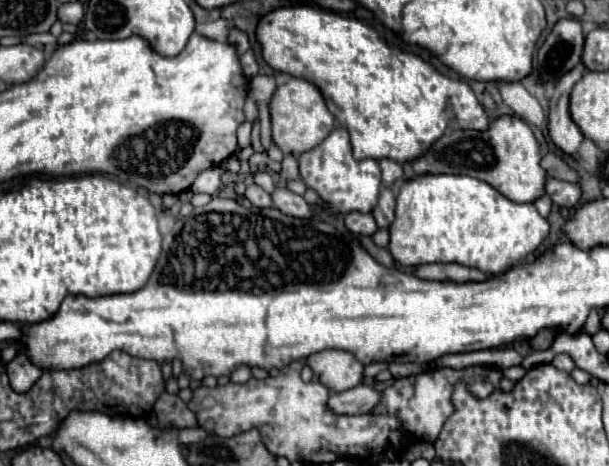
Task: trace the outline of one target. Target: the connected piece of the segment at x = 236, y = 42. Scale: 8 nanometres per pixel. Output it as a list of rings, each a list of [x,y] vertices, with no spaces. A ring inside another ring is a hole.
[[[231,30],[229,36],[227,36],[227,42],[237,50],[237,56],[241,56],[243,52],[249,50],[249,40],[247,40],[247,36],[245,36],[243,32],[239,32],[239,30]]]

